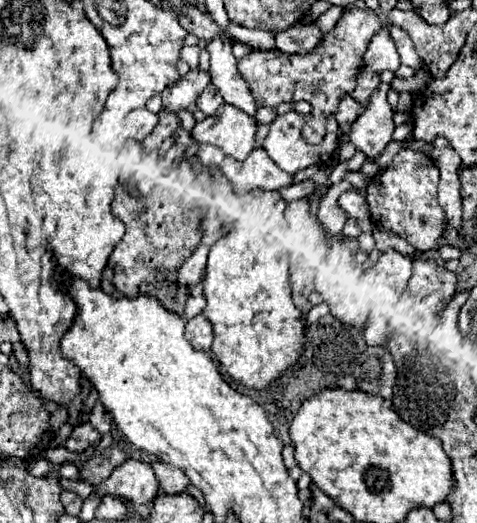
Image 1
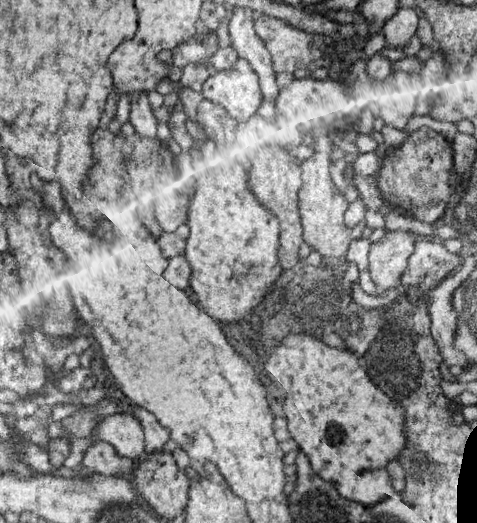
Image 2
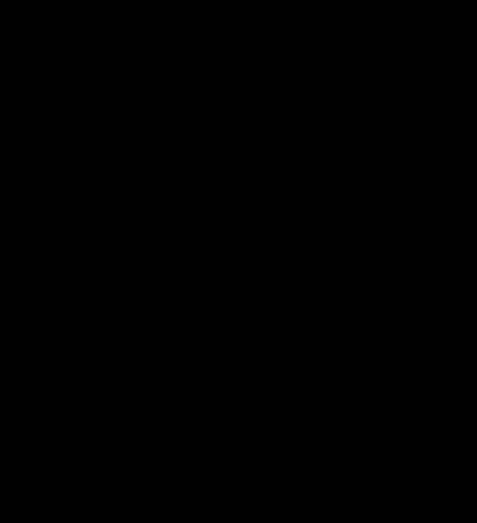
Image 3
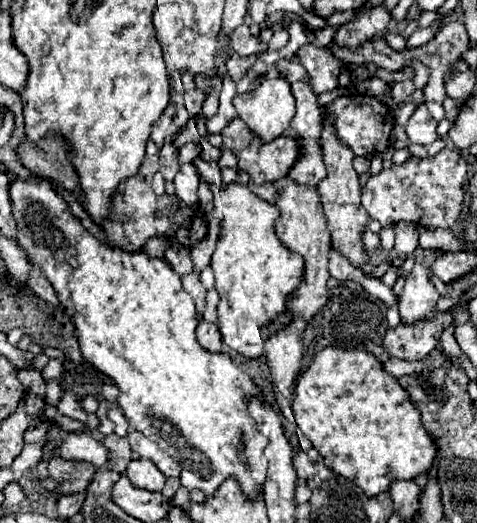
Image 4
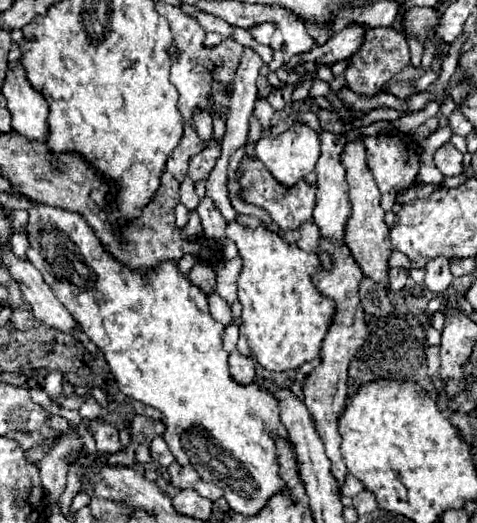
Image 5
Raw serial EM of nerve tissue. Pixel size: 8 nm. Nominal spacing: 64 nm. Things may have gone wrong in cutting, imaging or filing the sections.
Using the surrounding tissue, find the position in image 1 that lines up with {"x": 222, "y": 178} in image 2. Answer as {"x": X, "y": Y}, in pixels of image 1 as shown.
{"x": 231, "y": 234}

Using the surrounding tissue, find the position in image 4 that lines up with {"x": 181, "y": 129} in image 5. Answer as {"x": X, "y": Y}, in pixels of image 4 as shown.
{"x": 165, "y": 100}

